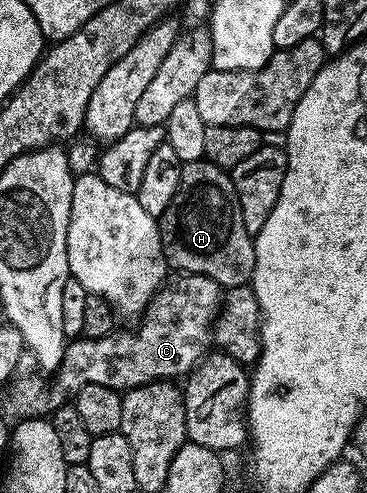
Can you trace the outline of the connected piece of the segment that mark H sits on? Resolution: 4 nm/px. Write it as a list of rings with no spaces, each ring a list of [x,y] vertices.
[[[185,161],[180,167],[178,191],[158,218],[160,242],[165,262],[180,273],[197,273],[214,279],[221,287],[247,285],[251,282],[252,272],[256,266],[256,247],[253,234],[246,231],[242,223],[242,207],[238,207],[238,195],[234,191],[231,176],[209,161]]]

